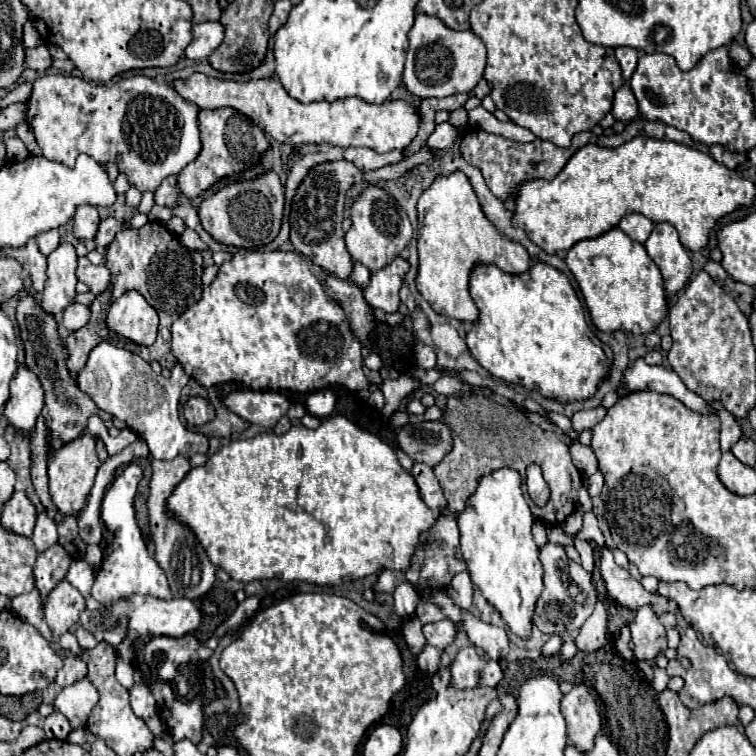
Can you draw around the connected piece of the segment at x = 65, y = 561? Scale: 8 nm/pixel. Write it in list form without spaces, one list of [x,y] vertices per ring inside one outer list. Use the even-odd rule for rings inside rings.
[[[59,543],[39,553],[35,563],[35,585],[43,599],[65,577],[69,563],[71,563],[71,557]]]

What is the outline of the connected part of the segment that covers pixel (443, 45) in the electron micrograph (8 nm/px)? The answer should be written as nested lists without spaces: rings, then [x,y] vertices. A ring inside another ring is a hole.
[[[417,15],[415,25],[409,31],[409,51],[403,71],[407,89],[421,97],[447,97],[455,93],[469,93],[483,77],[487,63],[483,41],[473,31],[453,31],[445,27],[437,17]]]

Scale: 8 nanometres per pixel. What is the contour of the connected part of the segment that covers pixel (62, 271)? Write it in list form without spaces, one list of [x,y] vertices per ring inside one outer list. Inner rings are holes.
[[[61,243],[49,257],[47,257],[47,283],[41,295],[39,305],[45,313],[53,317],[61,317],[65,307],[75,303],[75,269],[77,269],[77,255],[75,247]]]

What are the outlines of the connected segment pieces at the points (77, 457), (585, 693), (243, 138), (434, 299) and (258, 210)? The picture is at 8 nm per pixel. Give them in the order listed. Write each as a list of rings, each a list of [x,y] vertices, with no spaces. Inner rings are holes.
[[[89,433],[79,435],[75,441],[63,443],[53,453],[53,457],[49,459],[49,493],[61,513],[75,515],[81,509],[81,505],[85,503],[85,499],[93,487],[99,465],[101,465],[101,461],[95,453],[95,439]]]
[[[573,685],[573,689],[561,701],[561,713],[567,721],[571,743],[583,753],[591,751],[593,739],[601,731],[601,715],[589,689],[585,685]]]
[[[201,109],[199,111],[199,131],[201,131],[201,151],[197,159],[193,159],[181,173],[179,173],[179,189],[185,197],[193,199],[201,195],[205,189],[209,189],[215,181],[221,177],[233,175],[249,167],[253,161],[259,159],[259,155],[269,147],[269,141],[265,133],[245,115],[239,115],[235,109]],[[227,135],[227,141],[225,141]]]
[[[455,171],[449,175],[439,175],[435,181],[421,193],[417,201],[419,211],[419,237],[417,237],[417,249],[419,249],[419,273],[417,273],[417,289],[419,293],[431,303],[431,307],[437,313],[443,313],[447,317],[455,317],[461,321],[477,321],[477,307],[469,295],[469,273],[477,263],[495,263],[499,269],[507,273],[523,273],[529,269],[529,253],[525,247],[517,241],[507,239],[495,225],[489,221],[489,217],[483,213],[481,203],[471,187],[469,177],[463,171]]]
[[[267,171],[255,179],[249,181],[235,181],[213,193],[209,199],[203,199],[199,205],[199,217],[201,225],[205,231],[209,231],[219,243],[223,245],[235,245],[235,247],[245,247],[245,249],[257,249],[267,243],[271,243],[281,227],[281,217],[283,217],[283,203],[285,203],[285,193],[283,193],[283,183],[279,181],[279,175],[275,171]]]

